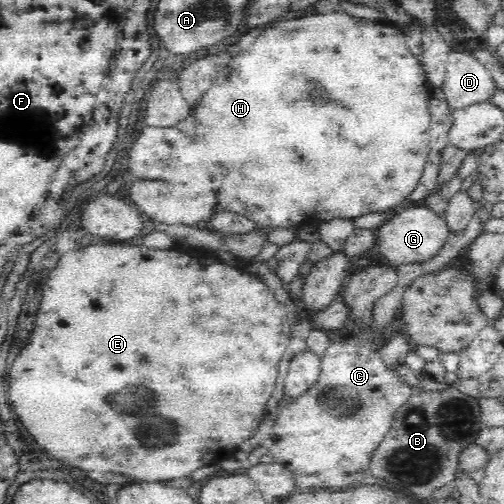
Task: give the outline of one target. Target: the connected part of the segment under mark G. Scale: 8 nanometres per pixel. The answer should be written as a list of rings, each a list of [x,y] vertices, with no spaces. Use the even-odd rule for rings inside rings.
[[[412,204],[398,210],[374,230],[375,244],[378,245],[380,254],[392,265],[423,263],[431,260],[451,234],[443,217],[425,204]]]

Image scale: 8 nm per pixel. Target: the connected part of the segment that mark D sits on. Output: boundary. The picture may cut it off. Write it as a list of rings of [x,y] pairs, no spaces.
[[[451,50],[441,89],[453,111],[490,100],[496,85],[490,71],[472,54]]]

